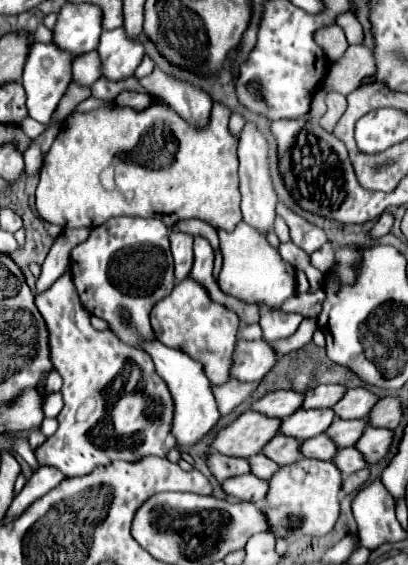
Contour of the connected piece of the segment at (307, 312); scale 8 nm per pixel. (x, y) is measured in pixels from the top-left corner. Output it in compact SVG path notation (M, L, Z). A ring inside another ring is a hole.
M317 290L313 294L293 294L281 306L273 306L273 308L281 312L297 312L305 318L317 318L323 308L323 300L325 300L325 292Z

